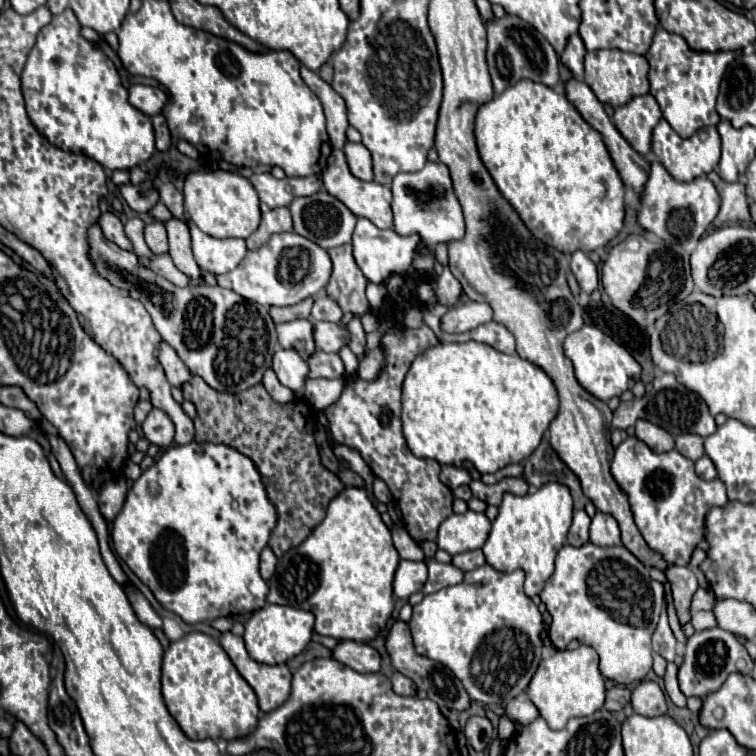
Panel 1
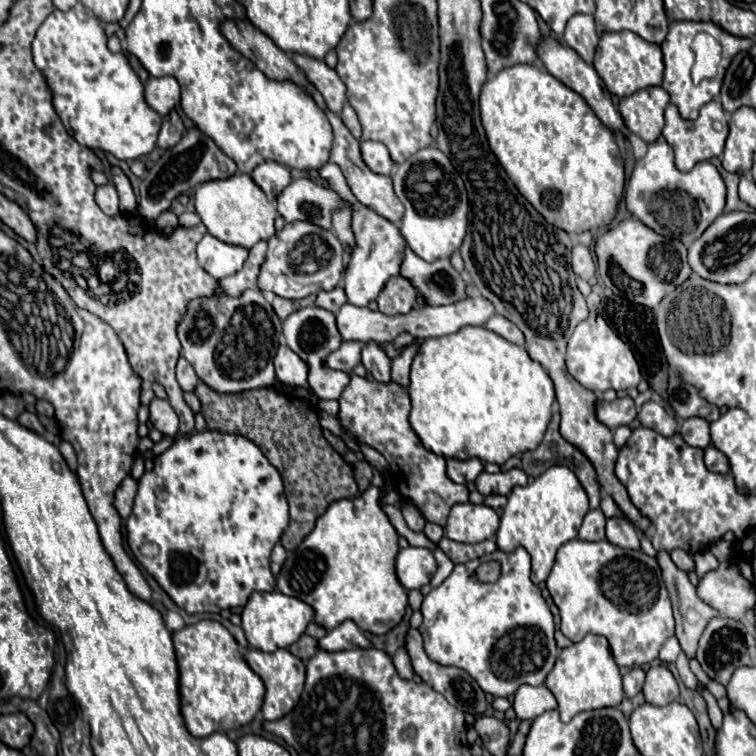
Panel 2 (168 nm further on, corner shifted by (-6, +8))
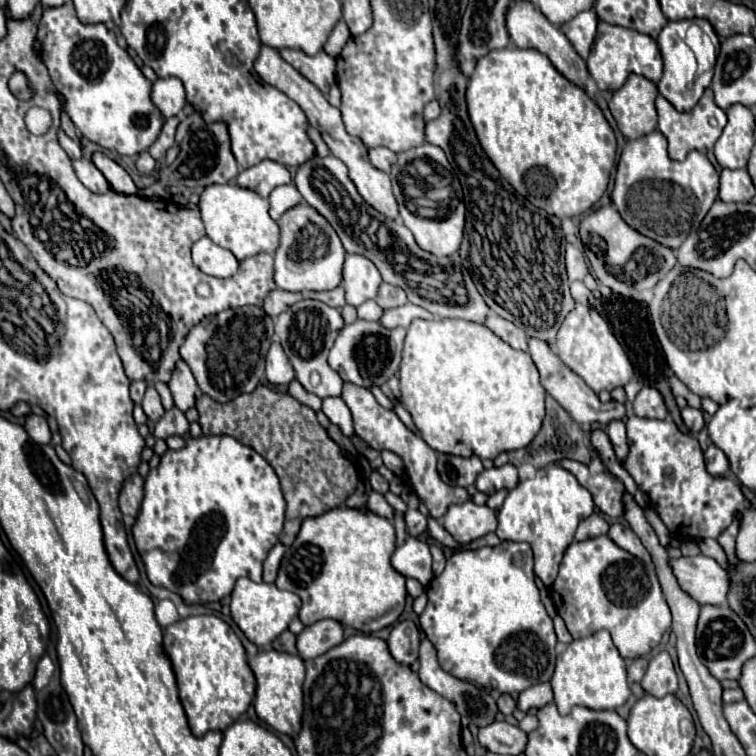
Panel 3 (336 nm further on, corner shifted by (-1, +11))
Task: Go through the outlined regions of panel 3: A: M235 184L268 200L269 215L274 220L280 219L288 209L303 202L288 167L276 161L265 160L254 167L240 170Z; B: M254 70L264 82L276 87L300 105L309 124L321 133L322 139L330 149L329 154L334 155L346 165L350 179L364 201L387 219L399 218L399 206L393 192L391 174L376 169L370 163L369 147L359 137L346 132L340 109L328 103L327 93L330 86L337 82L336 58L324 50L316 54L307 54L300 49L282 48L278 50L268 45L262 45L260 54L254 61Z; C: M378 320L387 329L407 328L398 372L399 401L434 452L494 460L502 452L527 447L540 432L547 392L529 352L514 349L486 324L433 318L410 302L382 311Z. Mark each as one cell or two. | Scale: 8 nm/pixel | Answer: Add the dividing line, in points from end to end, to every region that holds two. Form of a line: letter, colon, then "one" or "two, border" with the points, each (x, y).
A: two, border (292, 183), (276, 186), (267, 196), (268, 199)
B: two, border (279, 50), (278, 54), (287, 63), (326, 96)
C: two, border (433, 318), (415, 319), (407, 328)

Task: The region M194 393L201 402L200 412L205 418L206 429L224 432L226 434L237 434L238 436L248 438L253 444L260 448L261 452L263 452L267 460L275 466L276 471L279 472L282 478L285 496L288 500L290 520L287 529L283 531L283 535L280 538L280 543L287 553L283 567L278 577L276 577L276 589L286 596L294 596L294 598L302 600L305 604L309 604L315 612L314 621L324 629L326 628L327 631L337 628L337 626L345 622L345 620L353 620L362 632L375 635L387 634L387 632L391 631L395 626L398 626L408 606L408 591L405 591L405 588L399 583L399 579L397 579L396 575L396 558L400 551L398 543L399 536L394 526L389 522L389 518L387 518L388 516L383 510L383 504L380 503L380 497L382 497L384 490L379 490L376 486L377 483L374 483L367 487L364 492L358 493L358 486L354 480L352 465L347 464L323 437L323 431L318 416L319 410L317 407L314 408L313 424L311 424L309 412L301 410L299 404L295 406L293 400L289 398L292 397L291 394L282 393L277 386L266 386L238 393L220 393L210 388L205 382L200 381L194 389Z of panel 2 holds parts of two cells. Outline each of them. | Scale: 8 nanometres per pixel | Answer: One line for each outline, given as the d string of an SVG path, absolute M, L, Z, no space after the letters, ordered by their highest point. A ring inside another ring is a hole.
M200 381L194 393L201 402L200 412L205 418L206 429L248 438L279 472L290 515L287 529L280 538L286 552L298 549L299 543L311 534L316 520L331 503L359 494L352 465L347 464L323 437L317 407L314 408L311 424L309 412L301 410L299 404L295 406L289 398L291 394L282 393L277 386L220 393Z
M377 483L370 485L364 492L354 496L354 498L342 498L342 500L336 500L331 503L326 512L316 520L315 528L313 528L311 534L299 543L298 549L286 553L283 567L278 574L278 577L276 577L276 589L286 596L294 596L294 598L302 600L305 604L309 604L315 612L314 621L324 629L326 628L327 631L337 628L337 626L345 622L345 620L353 620L364 633L375 635L387 634L387 632L391 631L395 626L398 626L406 612L405 610L408 606L408 591L405 591L405 588L399 583L399 579L397 579L396 575L396 558L400 551L398 543L399 536L395 531L394 526L389 522L389 518L387 518L388 516L383 510L383 504L380 503L380 497L382 497L384 490L379 490L376 484Z

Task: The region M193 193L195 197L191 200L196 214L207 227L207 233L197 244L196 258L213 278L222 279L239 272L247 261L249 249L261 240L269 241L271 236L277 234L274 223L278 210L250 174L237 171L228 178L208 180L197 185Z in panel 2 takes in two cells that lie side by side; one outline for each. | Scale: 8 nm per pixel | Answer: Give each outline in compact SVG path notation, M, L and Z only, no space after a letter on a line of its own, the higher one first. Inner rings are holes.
M237 171L228 178L208 180L197 185L193 193L195 197L191 200L196 214L201 218L201 223L207 227L207 233L218 240L251 249L259 241L269 241L271 236L277 234L274 223L278 210L250 174Z
M205 233L196 247L199 265L218 279L239 272L247 261L248 254L248 248L227 244L209 233Z

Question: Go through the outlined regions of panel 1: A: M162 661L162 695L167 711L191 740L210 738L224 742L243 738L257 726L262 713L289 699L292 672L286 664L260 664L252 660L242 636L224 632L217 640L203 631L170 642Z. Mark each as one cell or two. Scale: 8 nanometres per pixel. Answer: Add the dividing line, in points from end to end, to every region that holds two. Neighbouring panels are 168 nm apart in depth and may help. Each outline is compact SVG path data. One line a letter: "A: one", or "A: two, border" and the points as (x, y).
A: two, border (219, 640), (222, 649), (228, 655), (238, 673), (254, 691), (261, 713)

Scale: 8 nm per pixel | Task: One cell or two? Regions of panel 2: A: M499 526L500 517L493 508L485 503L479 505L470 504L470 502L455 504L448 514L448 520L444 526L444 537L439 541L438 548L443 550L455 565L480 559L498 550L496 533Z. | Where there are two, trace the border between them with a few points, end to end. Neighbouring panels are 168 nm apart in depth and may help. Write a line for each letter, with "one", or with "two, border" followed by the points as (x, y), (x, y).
A: two, border (444, 537), (446, 536), (463, 543), (476, 543), (485, 539), (495, 539)

